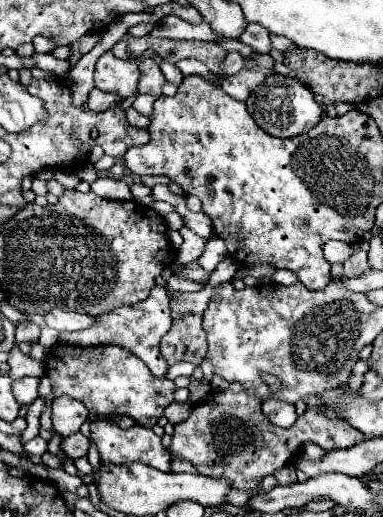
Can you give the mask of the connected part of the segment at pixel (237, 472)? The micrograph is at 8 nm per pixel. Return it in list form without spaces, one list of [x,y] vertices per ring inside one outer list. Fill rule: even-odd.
[[[231,382],[225,392],[213,392],[197,404],[185,422],[175,424],[169,452],[173,458],[189,460],[203,474],[229,478],[235,488],[251,490],[259,488],[265,476],[287,466],[303,442],[311,441],[323,450],[335,450],[355,446],[361,440],[367,438],[359,430],[353,430],[353,426],[317,414],[315,396],[308,396],[305,414],[299,416],[291,428],[279,428],[263,416],[259,398],[251,396],[239,382]]]

